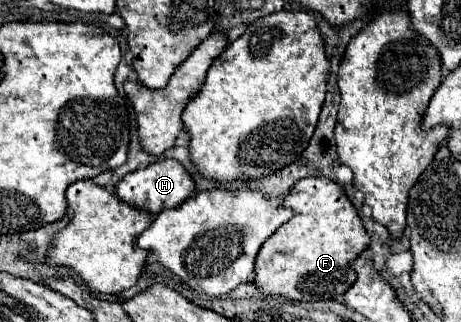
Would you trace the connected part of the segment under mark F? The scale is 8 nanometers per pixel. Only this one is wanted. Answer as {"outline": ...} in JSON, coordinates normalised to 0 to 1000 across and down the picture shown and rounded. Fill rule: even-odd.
{"outline":[[[659,550],[612,630],[638,649],[638,674],[568,761],[551,866],[560,898],[573,916],[612,916],[633,935],[698,935],[746,916],[772,873],[764,811],[803,761],[790,693],[746,587],[711,550]]]}

